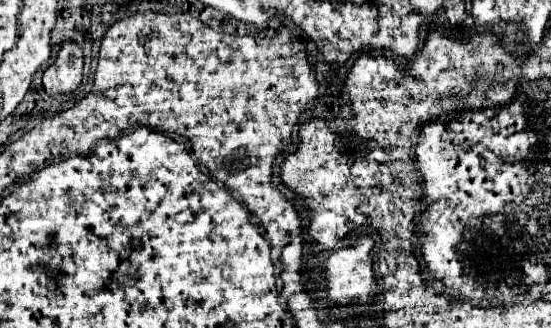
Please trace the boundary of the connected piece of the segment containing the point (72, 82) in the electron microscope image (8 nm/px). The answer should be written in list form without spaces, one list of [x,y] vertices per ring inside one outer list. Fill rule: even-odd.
[[[63,42],[57,60],[43,74],[43,88],[49,96],[69,94],[81,84],[83,52],[75,42]]]

